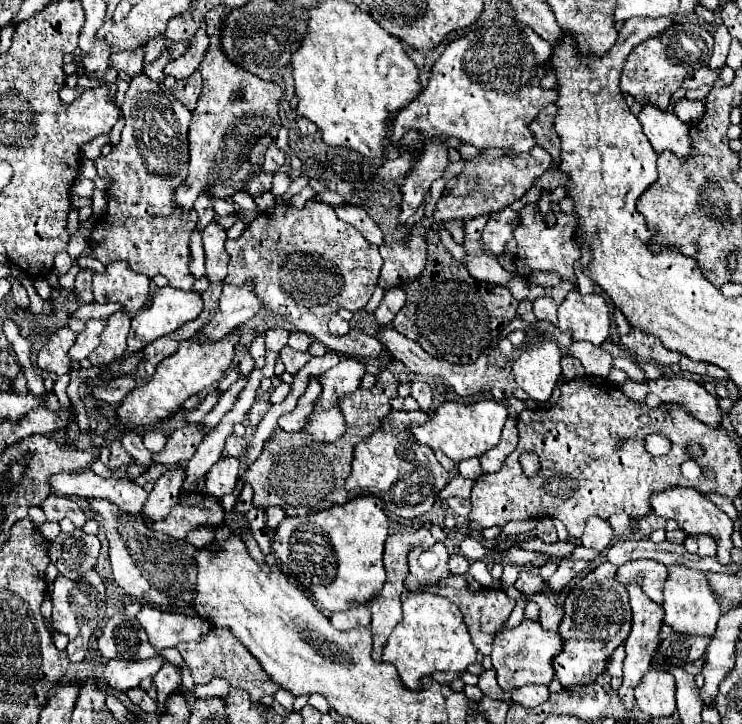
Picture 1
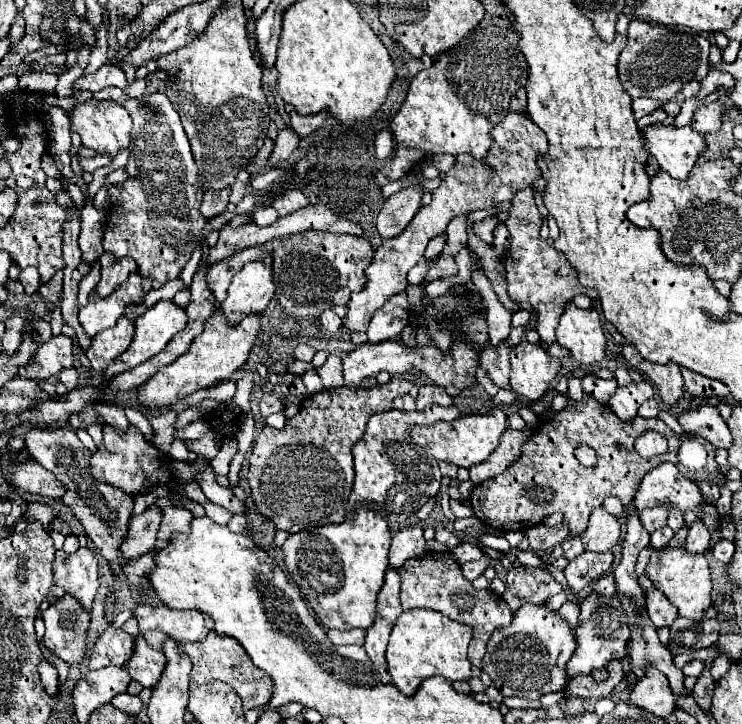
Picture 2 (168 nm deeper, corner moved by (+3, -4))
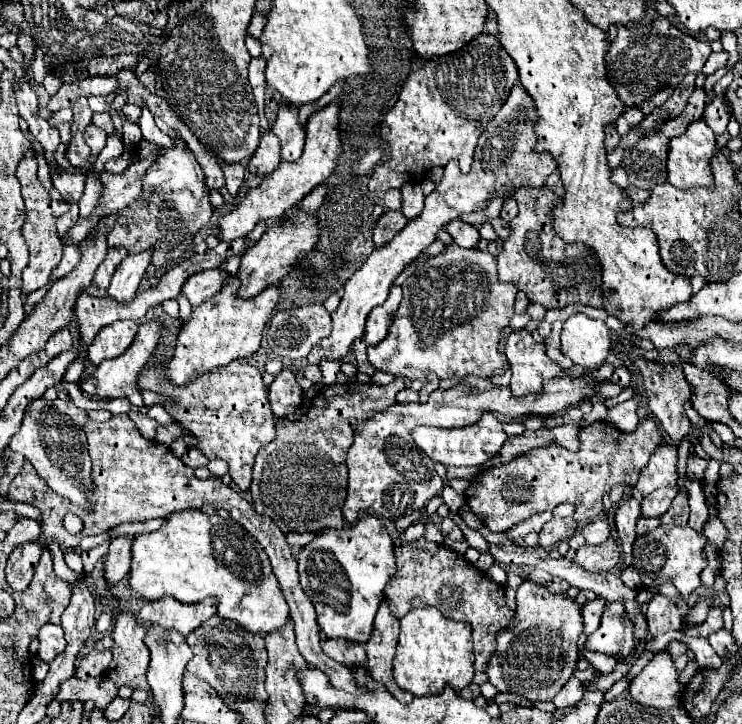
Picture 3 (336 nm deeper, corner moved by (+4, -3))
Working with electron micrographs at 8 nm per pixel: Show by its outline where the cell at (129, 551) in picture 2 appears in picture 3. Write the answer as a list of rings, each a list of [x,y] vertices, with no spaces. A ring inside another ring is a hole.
[[[117,536],[109,544],[109,554],[105,556],[105,578],[107,584],[115,584],[125,578],[131,570],[131,542],[135,536]]]

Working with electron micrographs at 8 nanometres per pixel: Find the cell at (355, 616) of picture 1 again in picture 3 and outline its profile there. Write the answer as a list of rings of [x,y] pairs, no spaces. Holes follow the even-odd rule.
[[[327,638],[323,642],[323,652],[337,660],[339,664],[353,666],[353,664],[365,664],[365,648],[359,642],[347,642],[345,638]]]

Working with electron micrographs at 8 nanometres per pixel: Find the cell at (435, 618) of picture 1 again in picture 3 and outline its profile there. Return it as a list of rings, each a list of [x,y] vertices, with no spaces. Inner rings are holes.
[[[411,608],[401,618],[401,634],[393,658],[393,678],[399,688],[421,698],[427,694],[439,694],[445,684],[461,690],[471,684],[473,674],[471,624],[453,622],[435,608]]]

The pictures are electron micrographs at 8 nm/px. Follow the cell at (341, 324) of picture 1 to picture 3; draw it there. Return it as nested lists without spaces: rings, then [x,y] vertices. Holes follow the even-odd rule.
[[[311,304],[303,308],[275,312],[267,330],[267,344],[277,356],[287,356],[297,360],[297,358],[305,358],[317,342],[329,336],[329,332],[331,332],[331,314],[325,310],[323,304]]]

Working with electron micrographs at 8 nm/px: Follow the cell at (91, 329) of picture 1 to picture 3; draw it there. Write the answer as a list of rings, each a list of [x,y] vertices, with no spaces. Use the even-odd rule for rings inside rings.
[[[151,252],[141,254],[129,254],[125,262],[115,270],[111,278],[111,286],[107,290],[107,296],[115,302],[131,302],[139,290],[141,278],[151,262]]]

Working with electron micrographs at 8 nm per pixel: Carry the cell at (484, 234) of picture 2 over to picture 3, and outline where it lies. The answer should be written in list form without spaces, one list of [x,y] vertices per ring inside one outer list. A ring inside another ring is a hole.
[[[453,220],[447,224],[447,232],[453,236],[453,242],[463,246],[463,248],[475,248],[477,242],[481,240],[479,230],[471,224],[465,224],[461,220]]]

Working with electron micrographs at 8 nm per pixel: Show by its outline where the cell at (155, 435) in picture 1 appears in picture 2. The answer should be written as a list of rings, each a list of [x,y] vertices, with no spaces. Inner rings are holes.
[[[128,405],[124,407],[124,413],[126,413],[128,421],[130,421],[132,425],[136,425],[136,427],[138,427],[138,429],[144,433],[144,437],[150,441],[150,435],[148,435],[148,433],[150,433],[150,429],[152,429],[152,427],[150,427],[150,423],[148,423],[146,415],[144,415],[144,413],[140,413],[138,409],[132,409],[132,407],[128,407]]]

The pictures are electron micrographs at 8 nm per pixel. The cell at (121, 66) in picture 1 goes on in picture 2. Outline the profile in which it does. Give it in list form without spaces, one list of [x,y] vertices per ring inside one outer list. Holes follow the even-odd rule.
[[[106,63],[98,71],[78,77],[76,83],[74,83],[74,89],[94,93],[94,91],[100,91],[104,87],[120,87],[120,89],[124,89],[126,85],[128,83],[126,83],[124,71],[120,67],[116,67],[116,65],[112,65],[112,63]]]

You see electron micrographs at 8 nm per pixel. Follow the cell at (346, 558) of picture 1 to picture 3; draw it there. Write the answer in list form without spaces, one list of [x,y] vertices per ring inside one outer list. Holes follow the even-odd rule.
[[[367,514],[349,528],[327,528],[301,548],[297,556],[301,588],[317,610],[317,622],[329,638],[347,638],[367,642],[373,630],[373,618],[383,600],[385,584],[395,574],[393,540],[385,524]]]

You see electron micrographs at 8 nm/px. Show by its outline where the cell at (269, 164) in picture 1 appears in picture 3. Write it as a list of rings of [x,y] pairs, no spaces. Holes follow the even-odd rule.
[[[281,106],[271,130],[281,140],[281,160],[295,162],[301,156],[305,144],[305,130],[297,122],[297,108]]]

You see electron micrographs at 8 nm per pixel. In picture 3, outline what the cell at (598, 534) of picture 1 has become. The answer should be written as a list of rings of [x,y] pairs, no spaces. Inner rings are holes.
[[[609,508],[605,510],[605,514],[603,514],[599,520],[595,520],[595,522],[583,526],[583,528],[581,528],[581,534],[585,536],[587,544],[601,544],[601,542],[605,542],[605,540],[609,538],[609,534],[611,534]]]

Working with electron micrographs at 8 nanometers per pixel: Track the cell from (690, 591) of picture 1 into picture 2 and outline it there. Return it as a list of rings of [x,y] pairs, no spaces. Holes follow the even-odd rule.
[[[668,547],[664,549],[652,549],[650,561],[644,571],[656,589],[660,589],[668,601],[678,607],[678,615],[692,619],[692,621],[702,621],[704,619],[704,609],[712,605],[712,583],[710,583],[710,569],[708,569],[708,559],[704,555],[690,555],[686,547]]]

